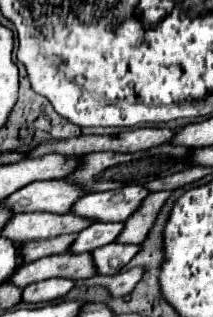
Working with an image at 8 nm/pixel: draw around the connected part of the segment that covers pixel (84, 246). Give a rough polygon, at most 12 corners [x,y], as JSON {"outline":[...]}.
{"outline":[[94,222],[76,234],[68,254],[92,252],[116,240],[122,222]]}

